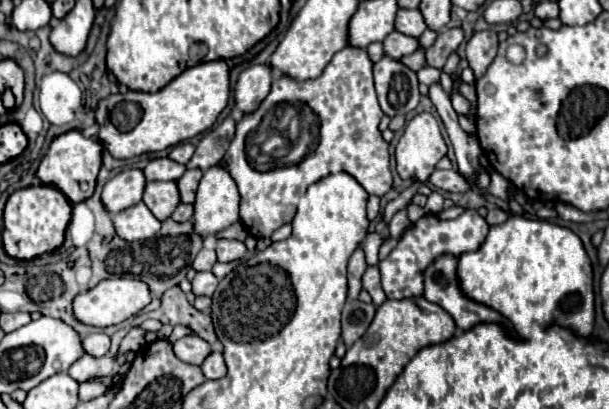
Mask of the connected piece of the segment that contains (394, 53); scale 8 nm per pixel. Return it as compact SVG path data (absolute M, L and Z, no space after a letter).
M391 32L385 40L383 40L383 50L385 56L399 60L405 54L413 54L419 48L417 38L411 36L401 36L401 32Z

